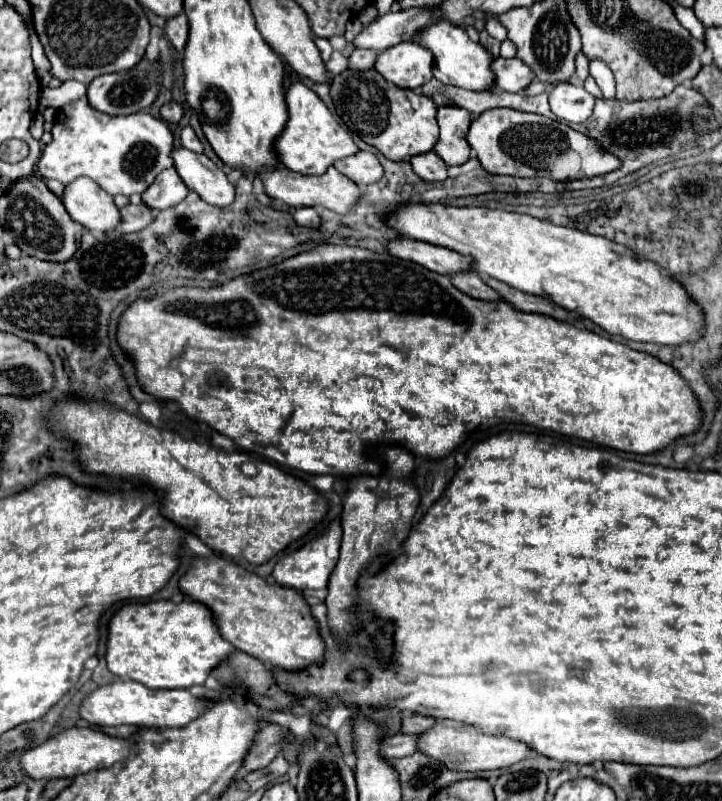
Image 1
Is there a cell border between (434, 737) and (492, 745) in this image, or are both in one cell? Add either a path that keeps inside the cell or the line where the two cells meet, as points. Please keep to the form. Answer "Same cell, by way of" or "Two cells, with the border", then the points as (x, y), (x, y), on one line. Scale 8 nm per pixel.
Same cell, by way of (488, 746)

